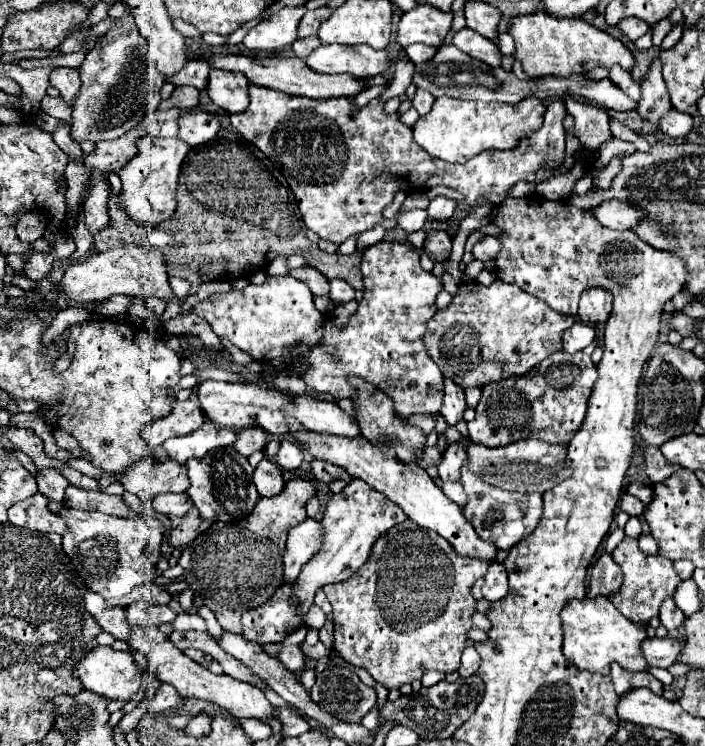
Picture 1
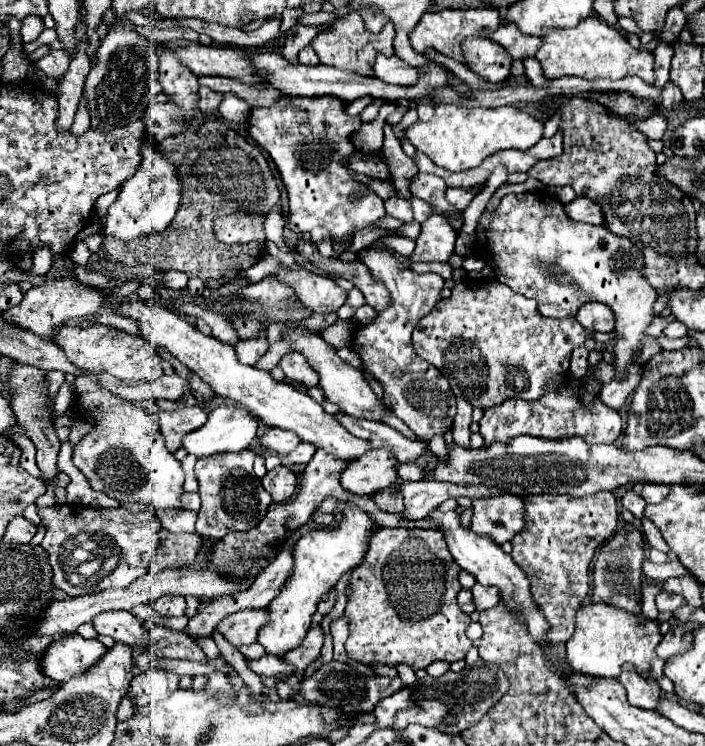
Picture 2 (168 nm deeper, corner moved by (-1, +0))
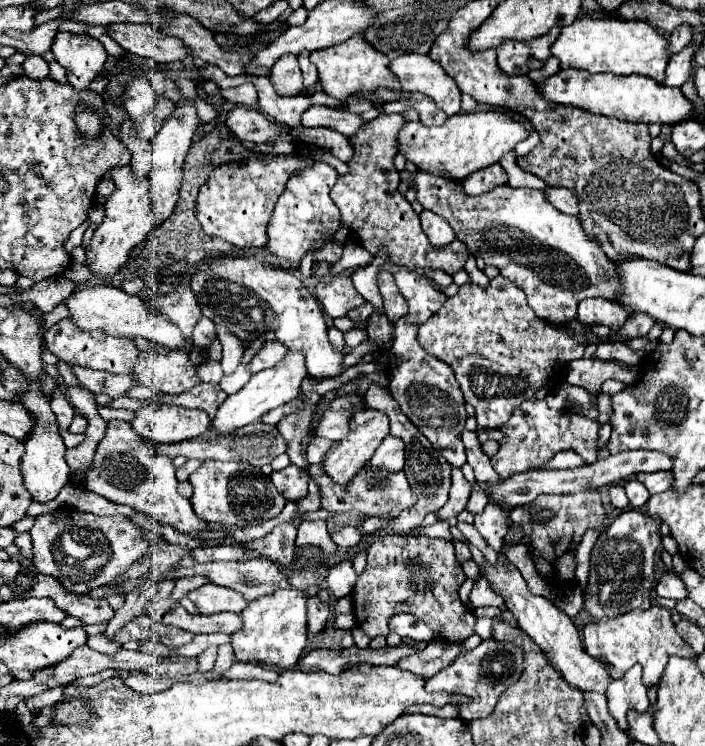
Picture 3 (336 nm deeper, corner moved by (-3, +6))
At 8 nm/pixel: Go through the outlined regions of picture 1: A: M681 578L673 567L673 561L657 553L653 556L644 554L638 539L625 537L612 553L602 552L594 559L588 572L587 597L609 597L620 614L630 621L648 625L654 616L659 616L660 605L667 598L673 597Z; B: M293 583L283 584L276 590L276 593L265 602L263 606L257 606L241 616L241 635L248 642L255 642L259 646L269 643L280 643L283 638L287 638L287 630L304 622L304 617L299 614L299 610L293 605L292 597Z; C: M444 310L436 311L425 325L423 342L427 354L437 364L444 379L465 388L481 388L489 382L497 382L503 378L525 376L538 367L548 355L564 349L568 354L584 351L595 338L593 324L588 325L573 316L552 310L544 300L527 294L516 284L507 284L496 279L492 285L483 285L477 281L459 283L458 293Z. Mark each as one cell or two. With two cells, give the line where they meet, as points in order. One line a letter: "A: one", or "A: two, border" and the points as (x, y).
A: two, border (612, 553), (612, 558), (619, 565), (622, 572), (622, 581), (620, 588), (609, 597)
B: one
C: two, border (577, 319), (562, 334), (563, 348)

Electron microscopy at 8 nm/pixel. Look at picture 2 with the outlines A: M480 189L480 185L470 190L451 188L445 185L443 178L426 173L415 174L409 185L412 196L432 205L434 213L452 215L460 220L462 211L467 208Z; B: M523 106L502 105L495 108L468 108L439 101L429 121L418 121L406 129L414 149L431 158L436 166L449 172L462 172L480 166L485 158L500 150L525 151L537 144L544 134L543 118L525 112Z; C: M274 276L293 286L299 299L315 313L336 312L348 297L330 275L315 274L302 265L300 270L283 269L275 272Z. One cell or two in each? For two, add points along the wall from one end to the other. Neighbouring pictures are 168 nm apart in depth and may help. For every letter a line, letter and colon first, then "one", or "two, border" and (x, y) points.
A: two, border (448, 187), (444, 191), (444, 197), (455, 209), (461, 211)
B: one
C: one

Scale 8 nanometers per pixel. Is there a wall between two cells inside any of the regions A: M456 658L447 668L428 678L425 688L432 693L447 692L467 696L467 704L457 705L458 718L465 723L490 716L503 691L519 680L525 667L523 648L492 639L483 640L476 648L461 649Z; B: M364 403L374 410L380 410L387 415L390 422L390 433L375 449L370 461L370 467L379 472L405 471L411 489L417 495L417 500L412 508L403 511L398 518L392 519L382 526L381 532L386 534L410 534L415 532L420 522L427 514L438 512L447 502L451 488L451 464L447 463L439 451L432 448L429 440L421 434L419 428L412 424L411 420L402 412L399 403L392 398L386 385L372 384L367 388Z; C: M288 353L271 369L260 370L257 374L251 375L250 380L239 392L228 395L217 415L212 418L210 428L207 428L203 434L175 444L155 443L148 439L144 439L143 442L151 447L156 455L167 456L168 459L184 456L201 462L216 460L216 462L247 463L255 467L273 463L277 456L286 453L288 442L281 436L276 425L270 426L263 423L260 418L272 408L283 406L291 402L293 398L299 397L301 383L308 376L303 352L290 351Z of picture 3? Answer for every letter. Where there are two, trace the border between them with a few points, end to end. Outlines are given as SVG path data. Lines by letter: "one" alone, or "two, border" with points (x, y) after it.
A: one
B: two, border (390, 432), (392, 435), (396, 435), (404, 444), (404, 470)
C: two, border (260, 421), (247, 423), (226, 432), (218, 432), (213, 427), (210, 427)

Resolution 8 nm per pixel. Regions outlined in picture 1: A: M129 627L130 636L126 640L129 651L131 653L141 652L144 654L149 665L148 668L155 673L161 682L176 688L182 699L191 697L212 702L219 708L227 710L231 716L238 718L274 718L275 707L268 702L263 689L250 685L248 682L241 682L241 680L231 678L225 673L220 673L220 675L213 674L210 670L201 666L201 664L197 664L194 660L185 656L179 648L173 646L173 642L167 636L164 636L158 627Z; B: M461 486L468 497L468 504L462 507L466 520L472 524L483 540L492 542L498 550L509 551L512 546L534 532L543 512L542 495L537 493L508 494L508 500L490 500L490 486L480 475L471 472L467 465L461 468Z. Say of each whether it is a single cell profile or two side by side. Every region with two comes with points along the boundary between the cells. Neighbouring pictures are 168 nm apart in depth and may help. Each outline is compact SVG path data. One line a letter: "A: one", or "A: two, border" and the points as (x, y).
A: one
B: one

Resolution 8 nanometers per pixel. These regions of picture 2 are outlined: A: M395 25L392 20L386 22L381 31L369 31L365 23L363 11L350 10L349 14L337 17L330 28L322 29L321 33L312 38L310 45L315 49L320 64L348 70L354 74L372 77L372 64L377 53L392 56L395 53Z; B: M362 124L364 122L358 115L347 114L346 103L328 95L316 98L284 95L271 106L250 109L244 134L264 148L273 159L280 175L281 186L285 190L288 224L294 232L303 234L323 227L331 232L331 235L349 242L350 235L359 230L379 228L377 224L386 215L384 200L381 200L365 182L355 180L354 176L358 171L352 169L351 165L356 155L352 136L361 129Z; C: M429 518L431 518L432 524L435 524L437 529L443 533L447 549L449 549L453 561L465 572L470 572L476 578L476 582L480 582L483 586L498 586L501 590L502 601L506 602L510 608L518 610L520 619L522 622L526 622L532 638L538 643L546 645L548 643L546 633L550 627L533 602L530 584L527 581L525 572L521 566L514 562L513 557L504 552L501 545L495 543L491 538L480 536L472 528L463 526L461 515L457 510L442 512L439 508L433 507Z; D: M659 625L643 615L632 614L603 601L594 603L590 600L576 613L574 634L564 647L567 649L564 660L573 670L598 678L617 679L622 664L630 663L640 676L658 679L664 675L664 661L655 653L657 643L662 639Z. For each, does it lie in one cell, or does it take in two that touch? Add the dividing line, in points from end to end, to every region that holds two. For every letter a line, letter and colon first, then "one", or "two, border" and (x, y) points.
A: one
B: one
C: one
D: one

